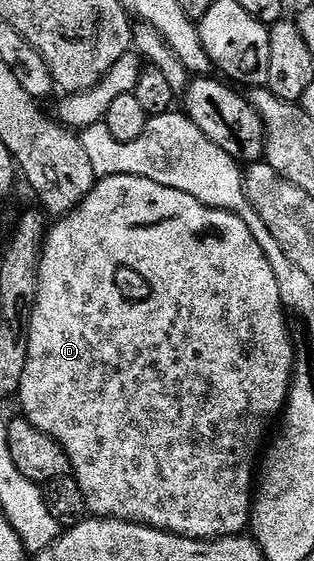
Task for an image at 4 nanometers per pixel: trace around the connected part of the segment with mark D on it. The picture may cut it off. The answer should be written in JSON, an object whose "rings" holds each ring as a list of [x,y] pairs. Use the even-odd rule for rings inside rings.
{"rings":[[[111,175],[100,178],[94,184],[93,190],[70,213],[58,216],[54,221],[57,222],[54,225],[52,222],[48,226],[41,243],[41,262],[37,264],[37,288],[31,301],[31,312],[27,317],[29,342],[27,343],[21,385],[16,392],[16,396],[21,397],[20,412],[32,425],[39,427],[39,431],[43,431],[43,435],[51,435],[51,439],[55,439],[59,443],[59,447],[69,460],[71,475],[77,480],[79,491],[83,493],[89,513],[94,518],[114,517],[116,521],[133,521],[136,525],[150,525],[152,529],[163,529],[166,533],[178,533],[181,537],[194,537],[197,541],[212,541],[218,537],[236,537],[244,534],[249,529],[251,482],[254,480],[255,466],[258,464],[259,454],[262,452],[263,442],[266,440],[265,432],[269,429],[269,421],[276,422],[282,416],[285,400],[289,398],[289,386],[295,372],[293,341],[289,338],[289,325],[285,322],[287,310],[279,299],[279,282],[275,280],[275,271],[271,271],[271,263],[267,263],[267,255],[263,255],[263,247],[259,247],[259,243],[255,243],[255,235],[251,235],[251,231],[247,231],[247,223],[243,223],[243,219],[239,219],[235,214],[207,207],[203,203],[199,203],[199,199],[195,199],[183,191],[175,191],[175,187],[163,187],[163,183],[155,183],[155,179],[147,179],[139,175]],[[120,269],[130,269],[131,272],[138,273],[149,284],[149,298],[146,301],[129,302],[117,290],[113,276]]]}

